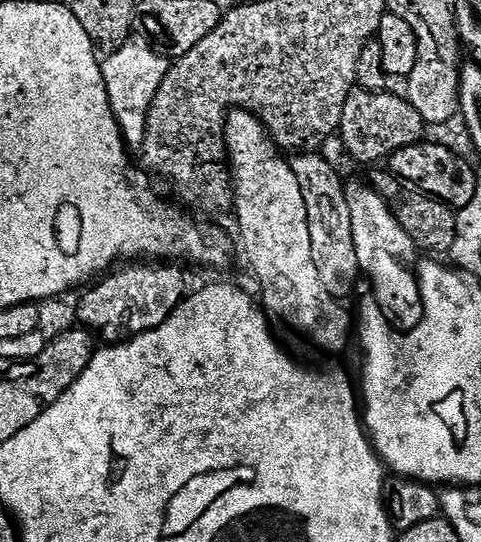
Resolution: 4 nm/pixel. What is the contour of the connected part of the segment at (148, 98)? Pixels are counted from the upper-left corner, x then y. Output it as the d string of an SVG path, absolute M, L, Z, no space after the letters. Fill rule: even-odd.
M132 40L121 46L116 53L106 54L101 61L107 98L119 121L123 140L131 147L142 146L143 137L147 133L147 116L151 110L151 104L169 68L168 58L154 44L143 41Z

